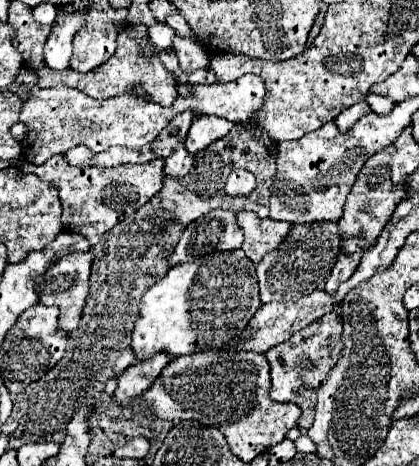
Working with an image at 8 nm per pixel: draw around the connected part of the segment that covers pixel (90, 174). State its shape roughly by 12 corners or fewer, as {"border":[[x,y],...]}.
{"border":[[164,160],[16,166],[60,190],[62,226],[92,246],[160,192]]}

